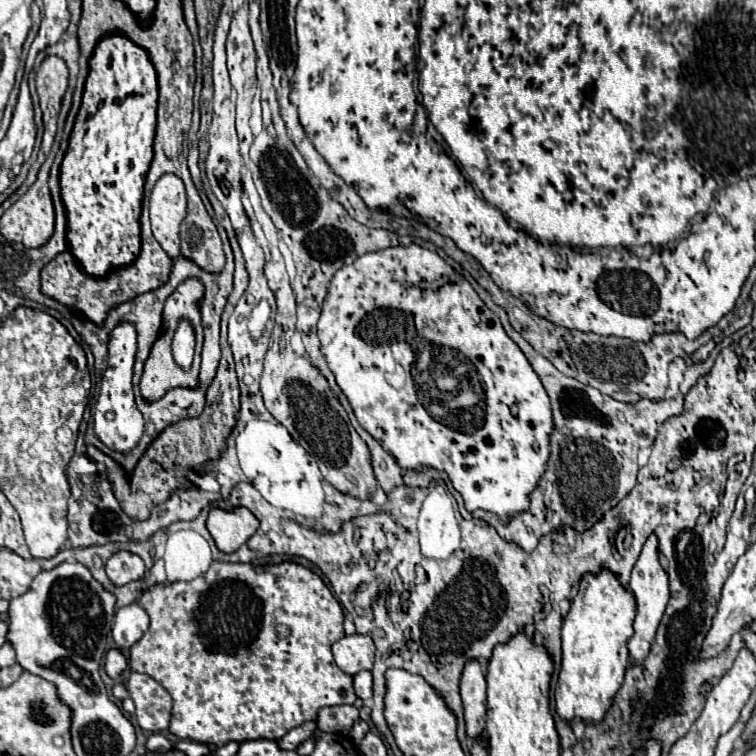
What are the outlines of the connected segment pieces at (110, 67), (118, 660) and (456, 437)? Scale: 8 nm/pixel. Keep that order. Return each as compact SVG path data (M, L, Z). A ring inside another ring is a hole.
M111 34L99 40L95 54L91 58L91 70L85 82L83 104L69 138L69 148L63 158L59 178L61 200L67 216L69 252L73 254L77 264L81 264L81 270L93 278L107 276L113 268L129 266L140 253L143 184L149 164L153 160L155 112L157 112L157 74L149 60L149 54L121 34Z
M113 648L113 650L109 650L107 652L107 658L105 658L105 670L107 670L107 674L113 678L113 680L119 680L119 676L121 676L121 672L125 670L125 656L117 650L117 648Z
M409 244L409 246L369 252L365 256L359 256L353 264L339 268L327 288L321 318L317 322L317 336L321 340L321 352L327 360L327 366L333 372L337 386L347 396L357 420L377 442L381 442L381 446L397 460L401 468L407 470L435 468L445 472L453 488L463 496L465 508L469 512L475 512L479 508L487 510L495 514L503 524L509 524L513 516L529 510L531 492L533 488L537 488L541 476L545 474L545 464L549 460L549 436L553 432L553 414L551 414L549 396L539 376L531 368L529 360L521 352L521 348L503 330L499 316L493 314L481 302L481 298L471 288L471 284L461 274L457 274L443 258L439 258L437 252L421 248L417 244Z

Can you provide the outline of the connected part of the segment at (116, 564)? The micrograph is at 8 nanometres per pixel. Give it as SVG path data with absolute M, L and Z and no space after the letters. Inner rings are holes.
M117 552L115 556L109 558L105 572L109 576L109 580L115 586L125 586L129 582L135 580L143 580L145 578L145 564L139 556L129 554L129 552Z

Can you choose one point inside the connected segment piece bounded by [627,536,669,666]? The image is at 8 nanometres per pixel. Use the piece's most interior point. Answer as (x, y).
(648, 583)

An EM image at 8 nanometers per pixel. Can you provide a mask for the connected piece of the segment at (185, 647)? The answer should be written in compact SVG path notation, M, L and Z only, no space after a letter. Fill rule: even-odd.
M213 562L211 568L205 572L205 576L197 576L191 582L177 582L177 584L157 584L149 592L145 592L139 600L141 608L149 614L149 630L145 636L129 650L129 668L133 672L149 674L153 680L157 680L173 698L173 720L169 724L169 732L177 738L189 738L195 742L225 746L227 742L245 742L245 740L281 740L291 728L301 726L309 720L315 720L319 710L325 706L339 706L339 704L353 704L357 700L353 690L353 678L341 668L337 668L331 646L345 636L343 632L343 608L331 594L331 590L325 586L325 582L311 570L293 564L283 562L275 566L253 566L253 564L229 564L229 562ZM347 690L347 696L341 696L339 692Z

